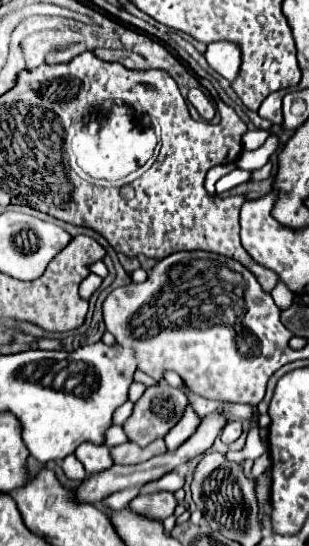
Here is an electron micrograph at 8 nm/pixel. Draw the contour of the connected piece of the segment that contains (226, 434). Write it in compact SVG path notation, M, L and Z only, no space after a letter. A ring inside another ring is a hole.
M230 421L230 423L224 427L224 431L222 431L222 441L224 441L226 445L230 445L230 443L234 443L240 435L242 435L242 421Z

